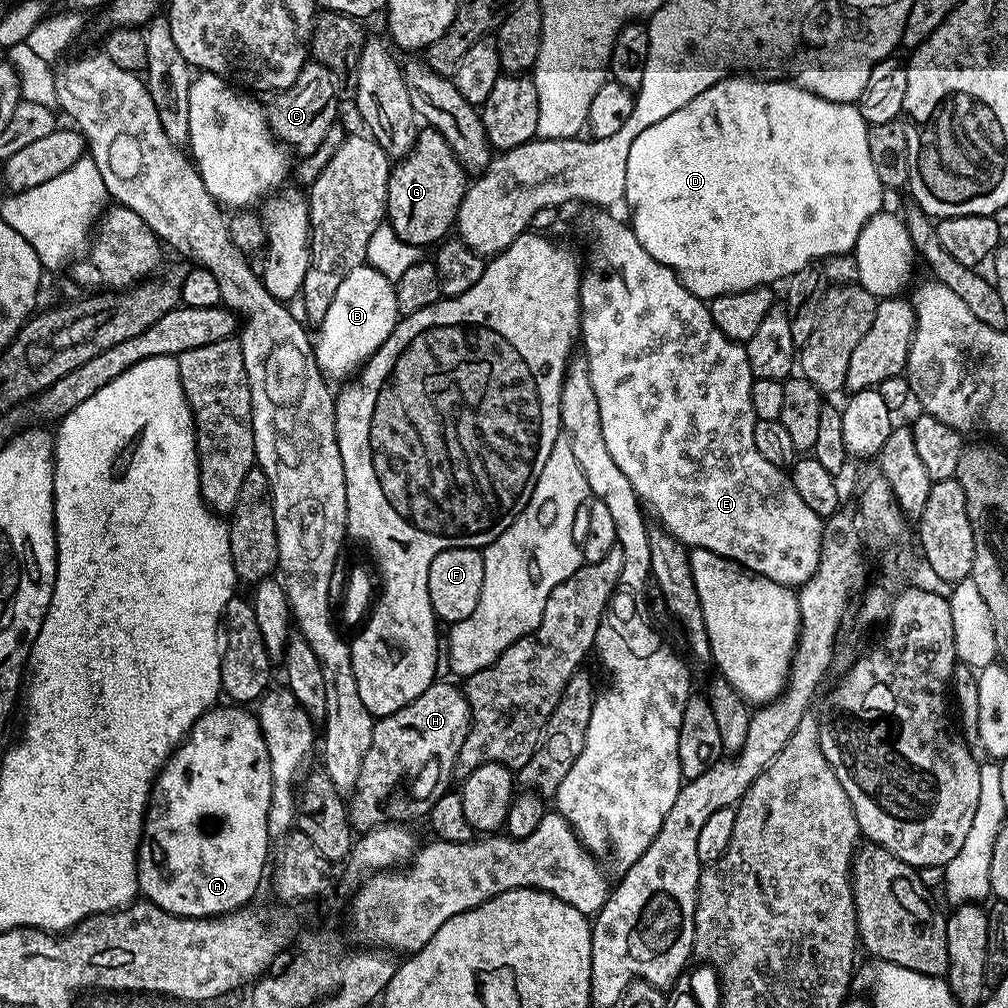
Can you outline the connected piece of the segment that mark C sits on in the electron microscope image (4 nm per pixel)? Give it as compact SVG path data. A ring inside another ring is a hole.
M309 62L298 74L289 88L271 97L272 105L267 105L268 127L281 144L287 146L297 157L313 155L322 144L327 131L337 123L336 84L334 73L323 64Z

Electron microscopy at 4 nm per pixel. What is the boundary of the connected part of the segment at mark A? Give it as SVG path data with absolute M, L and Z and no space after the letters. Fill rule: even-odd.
M213 706L208 709L207 712L202 714L202 718L198 718L194 722L194 726L188 732L188 737L183 740L179 746L173 752L172 757L162 765L160 775L156 777L152 785L152 795L148 798L148 813L144 816L144 833L140 839L140 853L136 855L136 869L138 870L138 882L140 883L138 892L143 899L149 900L154 906L158 906L162 910L166 910L170 914L175 916L185 916L186 918L198 918L199 920L205 920L208 916L222 916L225 912L234 912L238 908L251 905L253 903L252 895L260 888L260 879L264 876L264 867L269 867L270 856L268 860L268 839L270 839L270 833L268 830L268 811L270 810L270 798L272 797L272 767L270 766L270 754L266 750L266 738L262 734L260 729L259 719L255 715L252 716L247 712L249 710L244 706L228 706L230 708L220 708L221 706Z

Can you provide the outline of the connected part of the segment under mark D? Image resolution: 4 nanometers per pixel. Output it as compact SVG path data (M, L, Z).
M752 74L727 76L725 80L710 86L710 90L702 90L698 98L686 102L682 110L674 110L674 114L662 118L662 122L646 126L646 130L634 138L626 158L626 194L623 198L623 203L628 204L632 211L630 226L638 242L646 246L646 254L673 268L686 290L690 290L700 300L711 302L722 294L775 285L775 280L791 278L798 270L809 267L813 262L822 262L830 254L852 252L862 226L866 226L866 222L870 222L870 218L877 216L885 207L886 189L882 182L878 182L874 162L870 158L869 127L856 104L830 102L810 90L798 87L791 80L757 78Z

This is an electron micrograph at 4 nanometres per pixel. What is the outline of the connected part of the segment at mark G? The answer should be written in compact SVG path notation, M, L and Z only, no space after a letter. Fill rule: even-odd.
M427 126L421 127L417 131L416 141L412 149L405 156L399 157L391 165L388 173L386 223L394 230L394 234L398 234L398 238L402 238L402 242L417 246L439 245L453 231L465 187L466 173L464 167L458 162L454 150L450 150L446 138L442 134L438 134L438 130Z

